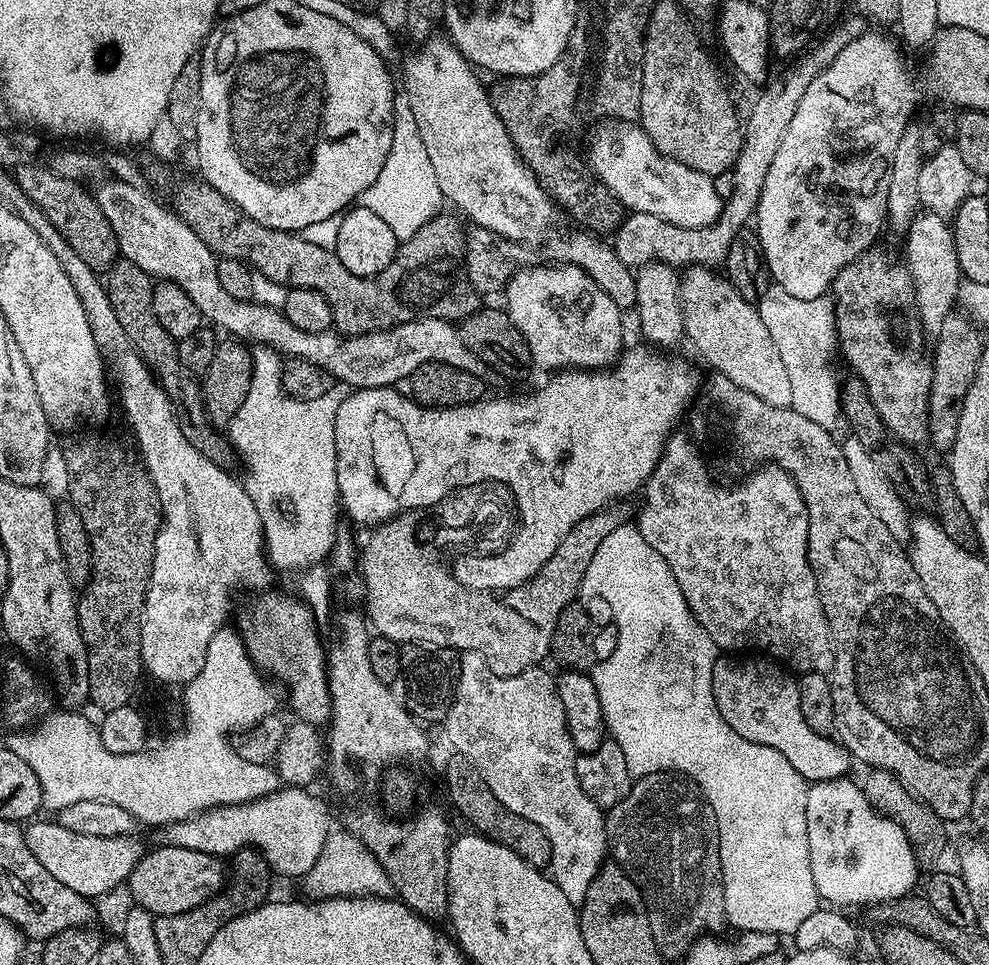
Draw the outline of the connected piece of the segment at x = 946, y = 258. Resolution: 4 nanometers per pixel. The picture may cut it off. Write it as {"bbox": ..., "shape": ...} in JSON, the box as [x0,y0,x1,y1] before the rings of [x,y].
{"bbox":[903,210,962,338],"shape":[[[924,210],[912,219],[912,225],[903,240],[903,259],[907,263],[909,274],[912,275],[916,317],[920,319],[920,327],[925,333],[935,338],[942,330],[942,322],[946,322],[946,318],[957,307],[960,295],[962,273],[954,234],[945,217]]]}

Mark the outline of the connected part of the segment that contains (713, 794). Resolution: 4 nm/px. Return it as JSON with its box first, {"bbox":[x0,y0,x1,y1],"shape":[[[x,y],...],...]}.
{"bbox":[582,522,820,936],"shape":[[[625,522],[621,528],[614,530],[614,534],[602,538],[602,544],[598,550],[594,550],[594,558],[586,566],[586,574],[582,585],[583,591],[597,596],[602,603],[608,604],[612,611],[612,620],[616,623],[616,645],[608,657],[601,659],[592,665],[590,675],[594,682],[594,690],[598,690],[598,702],[602,702],[602,714],[604,715],[604,727],[607,735],[622,750],[626,757],[626,766],[634,778],[649,776],[655,772],[671,772],[676,774],[679,768],[684,768],[681,777],[687,778],[701,791],[701,796],[714,810],[715,821],[718,822],[719,830],[719,862],[723,874],[723,904],[726,906],[725,921],[741,933],[774,933],[779,936],[792,936],[803,923],[804,919],[810,918],[820,907],[820,899],[817,887],[814,886],[814,876],[810,871],[809,843],[806,831],[806,794],[808,793],[807,779],[798,774],[794,766],[790,765],[789,759],[783,757],[773,747],[762,746],[761,743],[749,742],[740,734],[731,730],[730,726],[720,717],[714,702],[712,693],[712,675],[714,674],[714,662],[718,659],[718,649],[715,642],[702,630],[702,626],[694,618],[694,614],[688,609],[686,598],[682,598],[682,590],[662,554],[642,538],[639,528]]]}

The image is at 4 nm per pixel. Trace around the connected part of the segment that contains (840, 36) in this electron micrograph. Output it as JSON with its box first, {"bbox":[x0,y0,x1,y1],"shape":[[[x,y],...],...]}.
{"bbox":[614,14,865,270],"shape":[[[860,14],[855,15],[849,20],[841,19],[839,21],[841,24],[820,45],[817,43],[815,47],[805,51],[799,59],[792,62],[797,64],[792,64],[785,70],[784,81],[781,84],[769,83],[763,89],[765,92],[753,102],[752,113],[749,114],[748,120],[746,116],[746,123],[742,128],[744,145],[740,147],[736,165],[731,171],[734,174],[736,189],[724,202],[724,209],[721,210],[719,218],[710,226],[683,228],[668,224],[662,218],[654,218],[654,214],[633,212],[625,215],[620,221],[620,227],[614,233],[614,247],[618,258],[622,258],[624,264],[633,270],[639,268],[641,264],[654,263],[670,264],[677,270],[685,266],[723,265],[730,246],[745,231],[744,223],[747,220],[749,223],[756,215],[756,207],[762,198],[762,186],[766,182],[766,170],[770,170],[770,162],[774,162],[778,142],[782,142],[782,134],[786,134],[786,126],[790,126],[794,118],[794,110],[798,110],[798,102],[802,102],[802,94],[806,94],[806,86],[810,86],[810,82],[814,82],[818,74],[828,69],[830,62],[838,58],[838,54],[846,45],[854,42],[854,38],[864,35],[865,17]]]}

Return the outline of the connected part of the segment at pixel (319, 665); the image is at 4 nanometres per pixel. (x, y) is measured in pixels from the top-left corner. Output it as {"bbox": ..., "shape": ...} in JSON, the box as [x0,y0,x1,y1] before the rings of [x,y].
{"bbox":[238,592,332,726],"shape":[[[280,592],[266,593],[241,618],[238,628],[252,663],[261,673],[277,676],[288,687],[288,700],[300,715],[297,717],[305,724],[320,726],[332,715],[326,648],[320,645],[320,636],[316,633],[318,620],[312,609],[303,599],[293,596],[283,596]]]}

